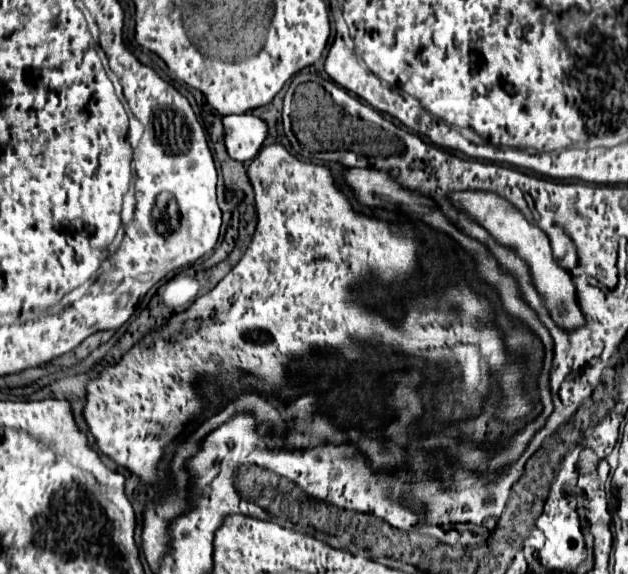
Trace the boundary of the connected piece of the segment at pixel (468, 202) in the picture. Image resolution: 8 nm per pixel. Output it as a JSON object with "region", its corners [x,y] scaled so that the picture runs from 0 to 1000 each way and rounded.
{"region":[[[728,334],[728,338],[721,338],[718,348],[728,362],[734,362],[734,369],[744,369],[753,383],[760,383],[766,394],[772,394],[798,425],[820,432],[839,453],[846,481],[849,481],[849,493],[855,507],[865,512],[871,537],[877,540],[877,551],[887,557],[887,564],[893,564],[893,571],[919,571],[928,564],[928,547],[919,533],[909,477],[903,470],[896,470],[877,446],[874,415],[861,397],[842,390],[833,380],[833,373],[823,362],[817,362],[817,355],[811,355],[807,348],[801,348],[798,341],[791,341],[785,334]]]}

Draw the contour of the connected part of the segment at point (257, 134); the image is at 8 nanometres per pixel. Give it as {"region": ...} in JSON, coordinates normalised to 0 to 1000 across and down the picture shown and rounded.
{"region":[[[403,199],[358,202],[358,254],[371,279],[403,279],[425,240],[425,216]]]}

